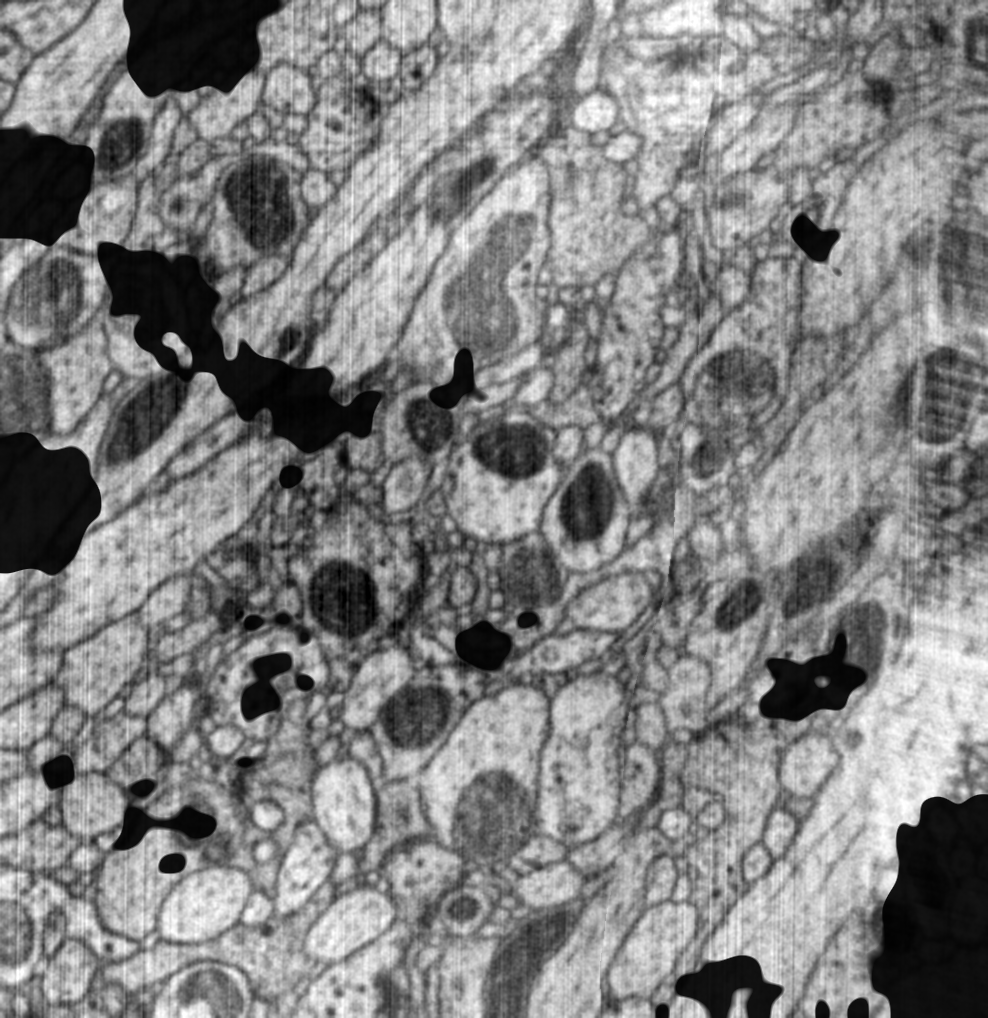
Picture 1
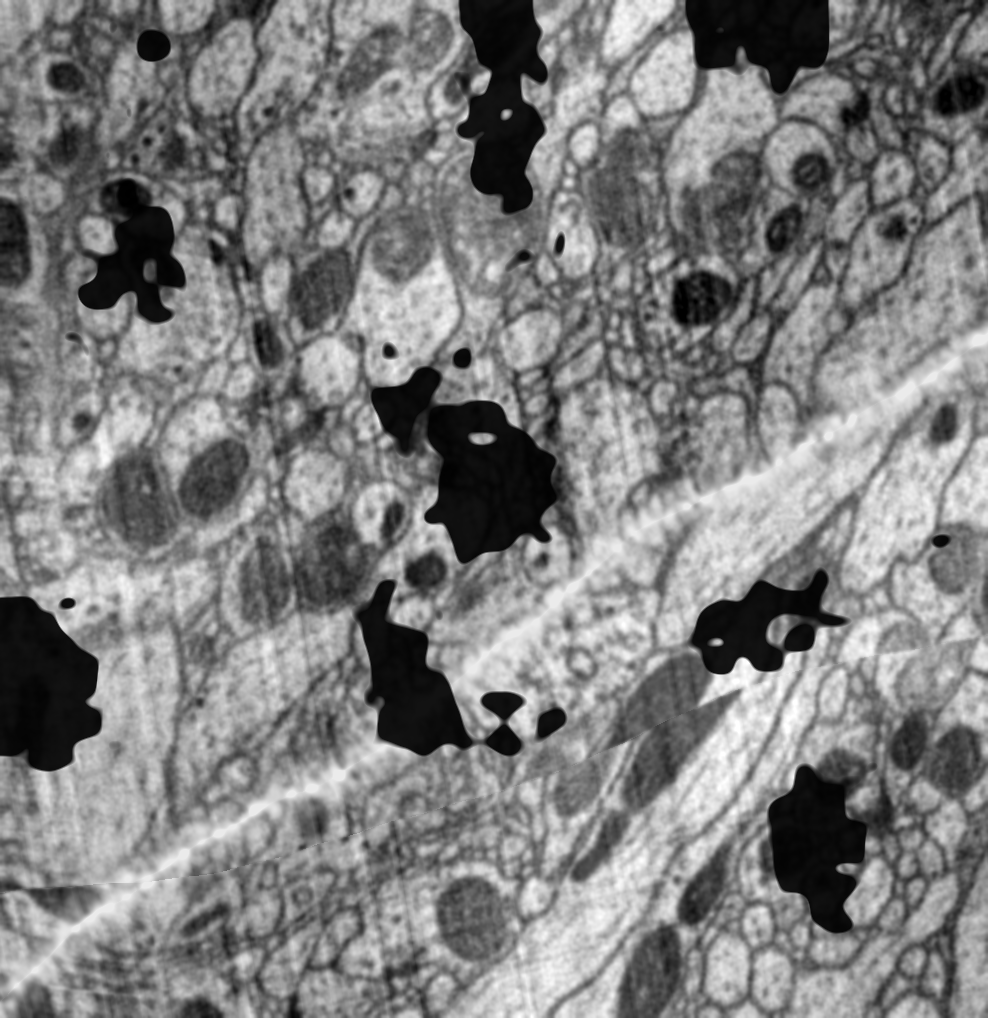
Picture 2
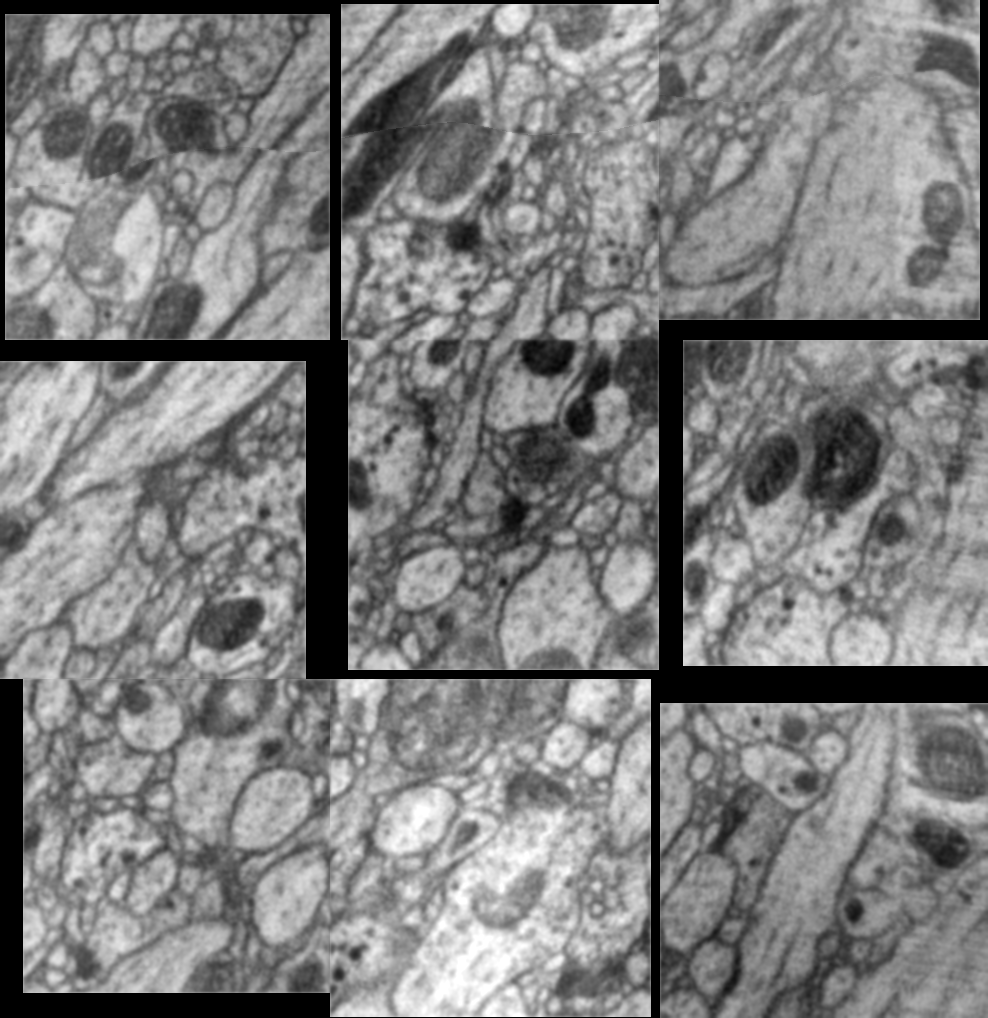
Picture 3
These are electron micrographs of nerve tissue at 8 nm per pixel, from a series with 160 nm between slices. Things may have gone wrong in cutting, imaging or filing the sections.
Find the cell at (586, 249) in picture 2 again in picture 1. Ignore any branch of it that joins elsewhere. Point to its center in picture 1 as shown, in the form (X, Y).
(344, 801)

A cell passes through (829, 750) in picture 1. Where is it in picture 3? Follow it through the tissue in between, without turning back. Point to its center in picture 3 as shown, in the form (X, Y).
(862, 643)

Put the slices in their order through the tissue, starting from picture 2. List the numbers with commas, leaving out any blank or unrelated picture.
2, 3, 1

